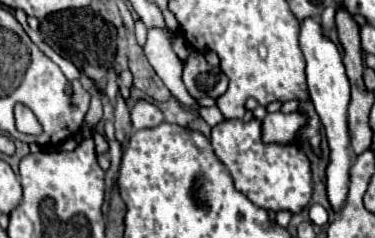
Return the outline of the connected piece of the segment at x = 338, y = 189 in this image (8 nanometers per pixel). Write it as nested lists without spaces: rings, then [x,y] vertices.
[[[304,18],[304,22],[300,22],[300,50],[306,58],[306,80],[308,80],[308,90],[310,90],[310,98],[314,102],[314,108],[322,120],[322,126],[326,130],[326,138],[330,144],[330,166],[326,170],[328,174],[328,200],[332,204],[332,208],[338,212],[344,202],[346,202],[346,194],[348,194],[348,170],[350,170],[350,162],[352,162],[352,150],[350,150],[350,140],[348,140],[348,104],[350,104],[350,82],[344,70],[344,62],[342,62],[342,54],[338,50],[338,46],[326,36],[324,28],[320,26],[320,22],[316,18]]]

